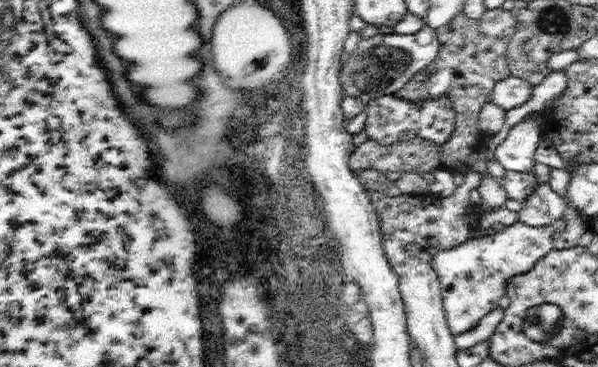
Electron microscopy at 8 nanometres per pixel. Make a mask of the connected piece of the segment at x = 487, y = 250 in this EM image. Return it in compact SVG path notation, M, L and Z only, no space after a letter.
M553 220L547 226L527 226L523 222L515 222L499 230L495 236L471 236L459 246L441 248L429 262L439 280L439 292L443 298L445 320L453 336L463 336L471 332L479 320L483 320L489 312L493 312L501 296L505 296L507 280L513 276L521 276L529 272L547 252L553 250L551 234L565 232L565 222Z

